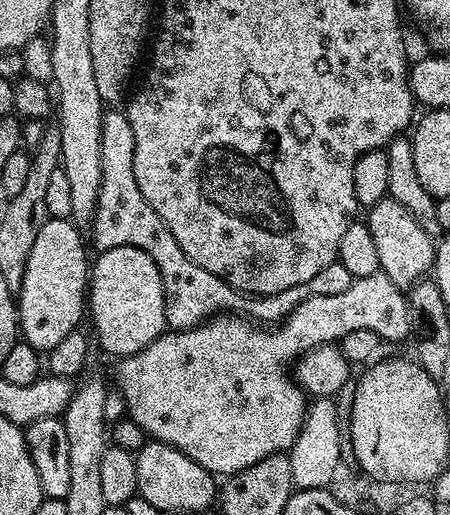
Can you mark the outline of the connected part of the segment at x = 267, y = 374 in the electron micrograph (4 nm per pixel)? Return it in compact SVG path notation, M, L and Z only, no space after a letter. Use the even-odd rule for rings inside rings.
M382 272L354 279L351 286L345 288L345 292L337 292L337 296L313 296L309 300L305 300L282 322L272 325L270 328L264 328L246 317L224 312L188 330L164 332L160 338L153 340L153 344L149 344L141 352L126 355L120 361L123 363L115 370L115 382L119 385L116 386L117 392L123 397L127 405L127 418L137 423L143 429L144 435L150 436L154 441L164 442L181 452L185 452L185 456L189 456L189 460L201 464L201 468L205 468L213 476L220 476L219 474L230 476L249 468L253 464L257 464L261 460L265 460L269 456L290 451L291 445L297 440L299 430L303 427L303 420L307 417L309 398L298 381L292 375L291 378L287 375L287 365L291 361L292 365L314 346L338 343L349 332L357 332L357 328L369 328L373 332L377 332L380 339L387 341L388 338L389 341L395 342L398 338L403 338L407 334L407 316L409 317L409 305L404 291L393 285L389 280L389 276L385 276Z

